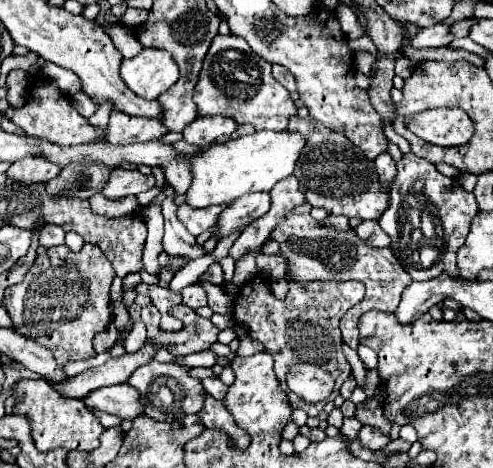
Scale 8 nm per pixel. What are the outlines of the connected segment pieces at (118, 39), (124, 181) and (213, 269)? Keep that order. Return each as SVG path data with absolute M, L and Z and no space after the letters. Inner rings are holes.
M109 23L107 25L107 35L113 39L115 47L123 53L123 57L133 57L135 51L141 51L141 43L137 43L137 39L125 31L125 27L121 27L119 23Z
M117 167L101 193L109 199L121 199L125 195L137 195L141 191L147 191L151 187L155 187L155 177L153 175L143 175L137 169L127 171L127 169Z
M213 263L199 279L197 279L197 283L201 283L203 279L207 279L209 283L215 283L215 285L221 285L223 283L223 271L221 271L221 265L219 263Z

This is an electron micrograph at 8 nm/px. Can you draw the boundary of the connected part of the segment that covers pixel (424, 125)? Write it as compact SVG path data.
M441 107L407 115L403 119L403 125L419 139L445 147L463 145L475 133L473 121L461 107L451 107L451 109Z

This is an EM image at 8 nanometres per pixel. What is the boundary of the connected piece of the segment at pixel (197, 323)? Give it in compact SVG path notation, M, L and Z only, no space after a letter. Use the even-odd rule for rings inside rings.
M155 305L143 307L141 313L143 323L147 325L147 341L157 347L165 347L173 357L185 357L191 353L207 351L217 341L219 329L209 319L199 317L187 305L177 305L169 311L185 323L185 329L179 331L179 337L155 337L155 315L159 315Z

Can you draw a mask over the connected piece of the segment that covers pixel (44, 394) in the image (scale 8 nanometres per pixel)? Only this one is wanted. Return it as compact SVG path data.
M23 379L15 385L15 395L23 395L25 399L13 407L13 413L25 415L31 425L31 437L39 451L51 451L57 447L65 447L69 451L91 451L99 447L99 437L105 431L105 427L99 423L99 419L85 407L81 399L69 399L57 393L49 383L37 379Z

